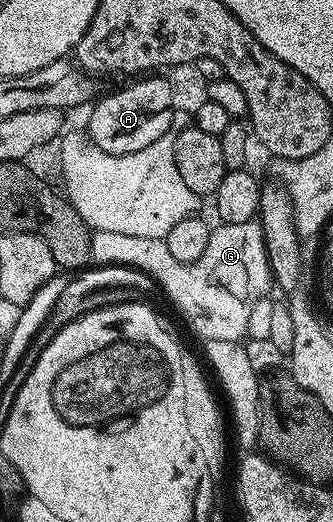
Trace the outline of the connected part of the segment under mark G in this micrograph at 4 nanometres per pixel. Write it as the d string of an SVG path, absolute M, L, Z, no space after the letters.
M246 222L245 224L237 224L237 225L229 225L227 223L222 223L218 225L217 228L214 227L211 231L210 239L208 240L207 248L200 257L200 259L196 262L195 265L183 264L181 261L175 260L171 252L169 252L169 248L166 245L164 239L157 238L145 238L145 237L137 237L137 236L121 236L120 233L105 233L103 231L98 231L94 233L89 240L89 252L90 255L96 258L96 263L99 264L120 264L120 265L128 265L132 269L137 269L146 274L149 278L152 279L154 283L159 284L165 290L166 294L171 298L172 302L185 314L189 316L189 322L194 330L194 332L201 336L200 339L202 341L207 340L229 340L238 342L241 339L246 337L247 328L248 328L248 320L249 316L251 316L251 310L253 310L254 304L258 302L261 297L264 297L264 294L268 291L266 290L268 284L271 284L271 273L269 267L269 259L267 259L267 252L265 248L265 242L263 238L263 229L256 222Z

